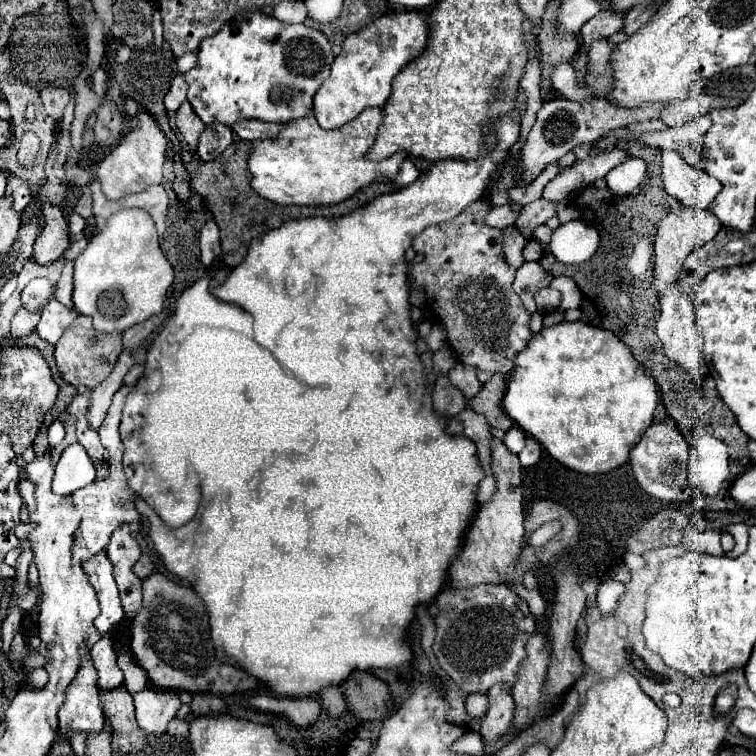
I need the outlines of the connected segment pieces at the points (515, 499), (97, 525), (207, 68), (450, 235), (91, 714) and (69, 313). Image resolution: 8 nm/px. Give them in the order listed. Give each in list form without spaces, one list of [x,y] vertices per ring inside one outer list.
[[[491,440],[491,454],[493,454],[493,472],[497,478],[497,492],[491,496],[487,504],[481,504],[467,534],[463,548],[457,556],[457,562],[451,566],[451,580],[455,588],[471,588],[475,584],[505,584],[509,586],[511,574],[509,570],[513,568],[515,560],[519,558],[521,548],[525,546],[525,528],[523,528],[523,494],[521,494],[521,464],[519,458],[507,450],[507,446],[499,440]]]
[[[101,426],[99,434],[101,434],[101,440],[103,440],[107,456],[109,456],[109,476],[101,478],[101,480],[93,480],[89,486],[71,494],[73,506],[77,510],[81,510],[81,522],[79,522],[79,528],[75,530],[73,546],[71,546],[75,564],[77,562],[83,564],[91,556],[95,556],[99,550],[103,550],[107,546],[107,540],[109,540],[111,532],[115,530],[115,524],[139,522],[139,512],[135,510],[135,492],[127,486],[123,464],[121,464],[121,442],[117,442],[117,444],[107,442],[105,426]]]
[[[245,12],[229,20],[217,34],[203,40],[197,50],[197,66],[185,74],[189,84],[187,100],[191,102],[195,114],[205,122],[235,124],[239,120],[257,118],[263,122],[291,122],[303,118],[313,108],[313,96],[323,80],[329,76],[329,68],[335,56],[331,42],[313,28],[305,24],[285,24],[275,16],[265,12]]]
[[[483,196],[453,220],[425,228],[413,240],[413,250],[421,256],[421,262],[415,262],[409,270],[413,286],[425,290],[431,308],[441,316],[459,360],[473,366],[481,382],[493,374],[507,376],[515,356],[533,336],[529,330],[531,314],[511,286],[515,268],[503,256],[503,230],[485,224],[491,208],[493,204]]]
[[[87,650],[87,652],[83,652],[83,664],[81,664],[75,680],[67,688],[67,700],[59,710],[59,734],[61,734],[61,738],[71,740],[71,736],[75,732],[83,732],[85,736],[91,736],[91,734],[99,734],[103,728],[105,728],[105,716],[101,710],[101,702],[99,702],[97,672],[91,664],[91,656]]]
[[[51,300],[47,308],[41,312],[41,320],[37,324],[37,334],[47,340],[49,344],[55,344],[65,328],[77,318],[77,312],[71,308],[65,308],[61,302]]]

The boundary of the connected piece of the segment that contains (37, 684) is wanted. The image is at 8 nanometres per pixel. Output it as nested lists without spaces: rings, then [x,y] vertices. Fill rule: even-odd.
[[[35,668],[31,674],[27,674],[27,684],[33,688],[43,688],[47,684],[45,668]]]

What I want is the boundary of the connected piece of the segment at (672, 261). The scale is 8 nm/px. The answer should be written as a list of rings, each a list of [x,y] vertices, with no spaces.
[[[681,203],[677,211],[673,214],[667,214],[659,224],[657,224],[657,236],[655,236],[655,270],[653,270],[653,290],[655,296],[661,298],[667,290],[669,284],[673,284],[679,278],[679,272],[683,268],[685,258],[689,256],[689,252],[693,252],[695,248],[707,244],[709,240],[713,240],[717,236],[717,232],[721,230],[719,220],[715,220],[715,214],[707,212],[695,212],[689,206],[683,206]]]

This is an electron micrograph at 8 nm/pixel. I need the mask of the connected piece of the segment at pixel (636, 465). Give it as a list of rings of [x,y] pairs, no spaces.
[[[651,424],[643,440],[631,450],[629,462],[639,486],[653,498],[665,502],[688,503],[693,500],[694,488],[689,486],[689,460],[687,442],[677,428],[667,424]]]

